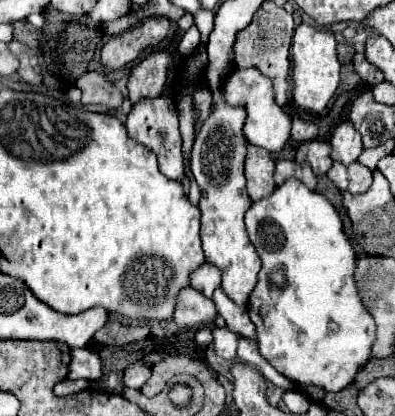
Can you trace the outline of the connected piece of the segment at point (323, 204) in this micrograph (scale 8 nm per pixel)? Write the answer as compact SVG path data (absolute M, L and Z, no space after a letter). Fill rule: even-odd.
M289 177L269 197L251 203L245 213L245 227L263 261L255 293L251 293L249 301L249 317L257 327L261 355L295 383L341 391L369 361L375 325L357 295L353 281L355 251L343 233L339 213L323 195L309 191L299 179Z

